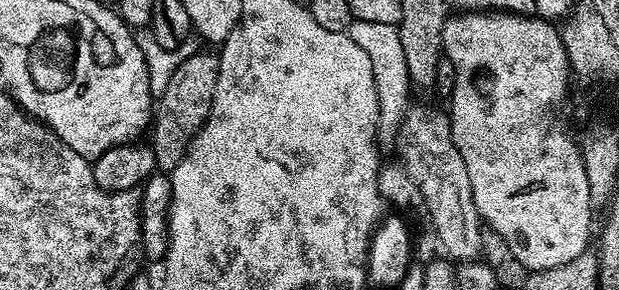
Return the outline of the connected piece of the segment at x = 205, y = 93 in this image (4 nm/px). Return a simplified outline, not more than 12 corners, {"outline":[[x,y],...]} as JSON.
{"outline":[[190,51],[155,100],[151,147],[172,173],[209,117],[219,56]]}

